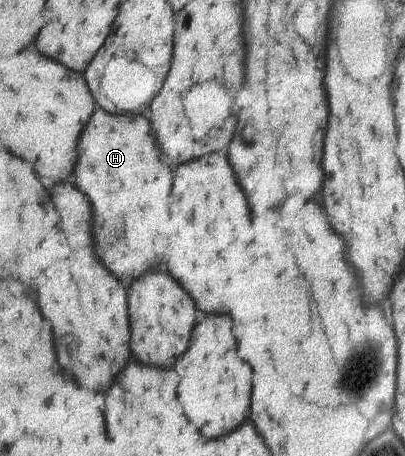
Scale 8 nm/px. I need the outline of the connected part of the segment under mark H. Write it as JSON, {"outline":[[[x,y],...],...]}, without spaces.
{"outline":[[[98,109],[90,127],[86,127],[86,135],[82,135],[78,151],[82,151],[82,159],[78,159],[76,187],[86,191],[86,197],[94,205],[92,231],[96,249],[108,249],[96,251],[96,255],[106,269],[118,279],[136,279],[160,263],[168,269],[168,259],[174,251],[160,237],[160,227],[168,213],[174,173],[160,157],[150,121],[144,115],[110,115]]]}

